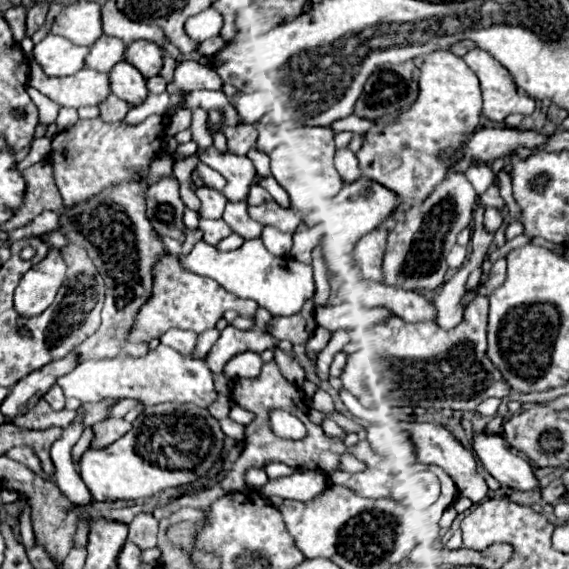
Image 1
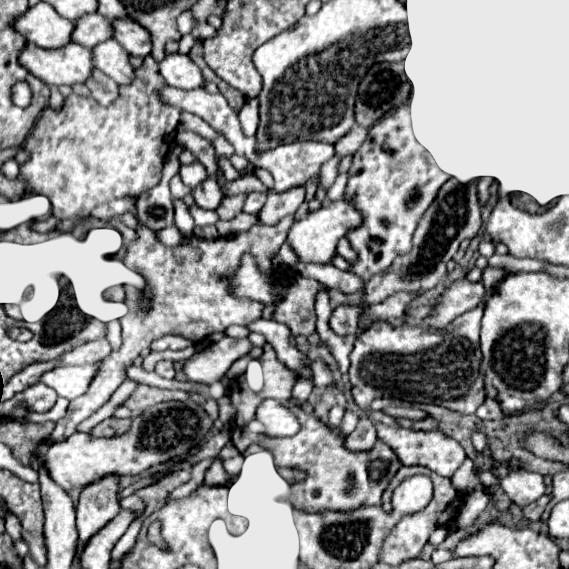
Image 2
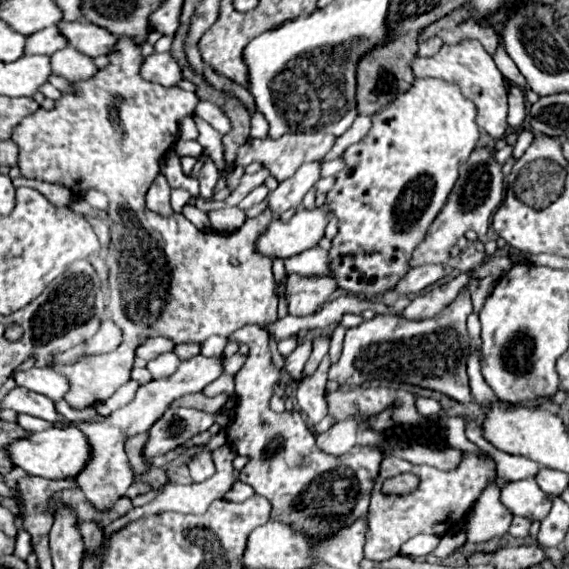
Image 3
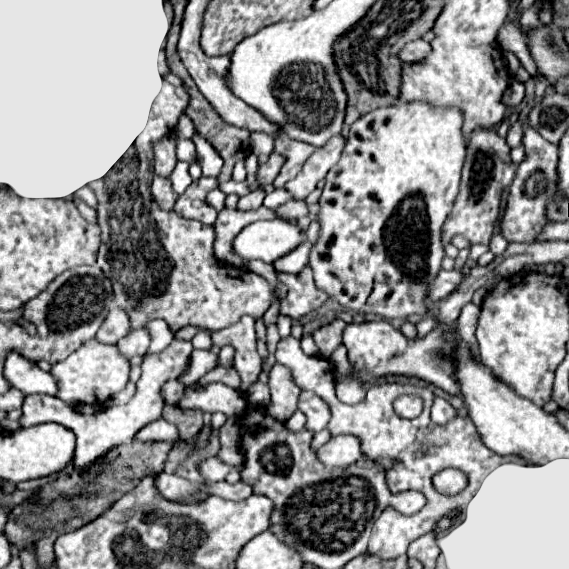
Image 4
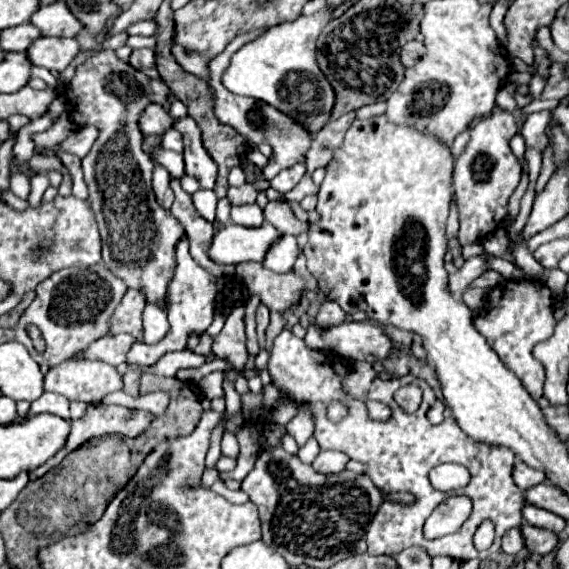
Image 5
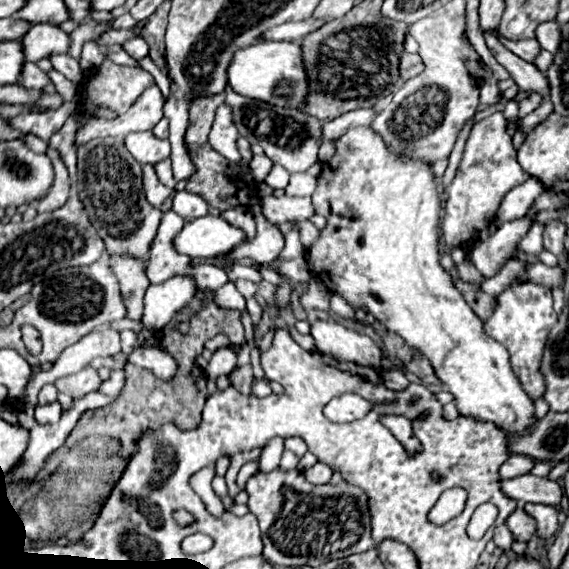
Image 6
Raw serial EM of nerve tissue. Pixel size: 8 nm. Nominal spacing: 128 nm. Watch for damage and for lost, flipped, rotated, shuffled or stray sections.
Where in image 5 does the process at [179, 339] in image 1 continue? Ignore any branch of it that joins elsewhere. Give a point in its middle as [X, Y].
[112, 349]

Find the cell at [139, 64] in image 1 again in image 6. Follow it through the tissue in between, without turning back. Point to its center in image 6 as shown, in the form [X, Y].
[47, 7]

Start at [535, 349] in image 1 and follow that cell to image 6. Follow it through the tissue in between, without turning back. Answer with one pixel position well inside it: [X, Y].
[523, 318]

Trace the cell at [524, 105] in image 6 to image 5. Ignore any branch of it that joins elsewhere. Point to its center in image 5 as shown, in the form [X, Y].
[557, 88]

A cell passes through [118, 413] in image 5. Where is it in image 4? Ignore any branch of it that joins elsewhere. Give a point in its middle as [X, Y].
[159, 430]

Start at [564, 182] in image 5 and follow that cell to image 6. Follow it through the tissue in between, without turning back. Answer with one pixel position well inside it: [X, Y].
[488, 257]

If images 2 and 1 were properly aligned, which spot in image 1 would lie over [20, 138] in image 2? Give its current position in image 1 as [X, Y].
[22, 150]

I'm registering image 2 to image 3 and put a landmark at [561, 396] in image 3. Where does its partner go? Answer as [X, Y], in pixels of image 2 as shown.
[561, 403]

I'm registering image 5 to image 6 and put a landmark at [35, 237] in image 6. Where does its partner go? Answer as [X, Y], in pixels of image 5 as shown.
[44, 233]

